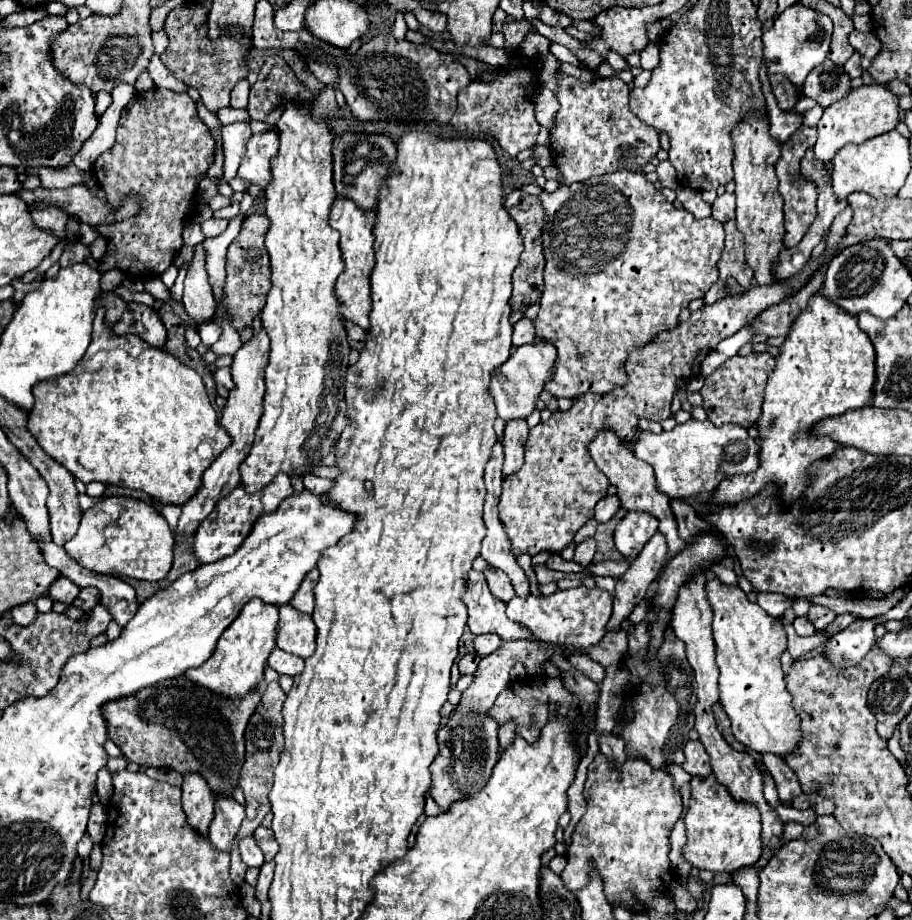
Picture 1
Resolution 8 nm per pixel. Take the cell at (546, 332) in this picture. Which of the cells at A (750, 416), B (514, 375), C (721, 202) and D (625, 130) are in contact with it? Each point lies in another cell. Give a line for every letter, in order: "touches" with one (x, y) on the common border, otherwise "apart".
A: apart
B: touches (555, 360)
C: touches (717, 220)
D: touches (601, 175)

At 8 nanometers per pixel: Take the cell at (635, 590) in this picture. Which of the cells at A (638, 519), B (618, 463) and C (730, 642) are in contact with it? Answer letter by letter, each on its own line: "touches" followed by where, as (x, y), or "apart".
A: touches (644, 545)
B: touches (665, 542)
C: apart

